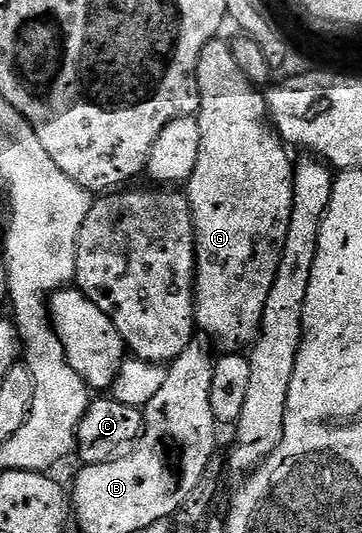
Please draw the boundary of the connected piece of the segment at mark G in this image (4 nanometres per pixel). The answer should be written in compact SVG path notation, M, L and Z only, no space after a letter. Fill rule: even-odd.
M217 37L208 44L204 44L204 52L200 52L200 64L198 65L198 87L200 88L200 108L196 117L200 128L200 156L196 156L196 168L192 168L192 176L184 186L185 193L190 199L190 211L194 221L194 257L196 259L194 320L197 329L203 335L209 336L217 345L219 342L223 346L221 348L223 351L234 352L239 348L249 347L257 339L262 328L264 304L268 304L268 292L272 292L272 284L276 280L276 272L280 268L284 240L288 240L288 224L292 216L292 200L294 199L295 163L290 162L291 151L271 123L270 115L266 109L265 93L240 70L240 65L236 64L236 59L230 51L229 41Z

